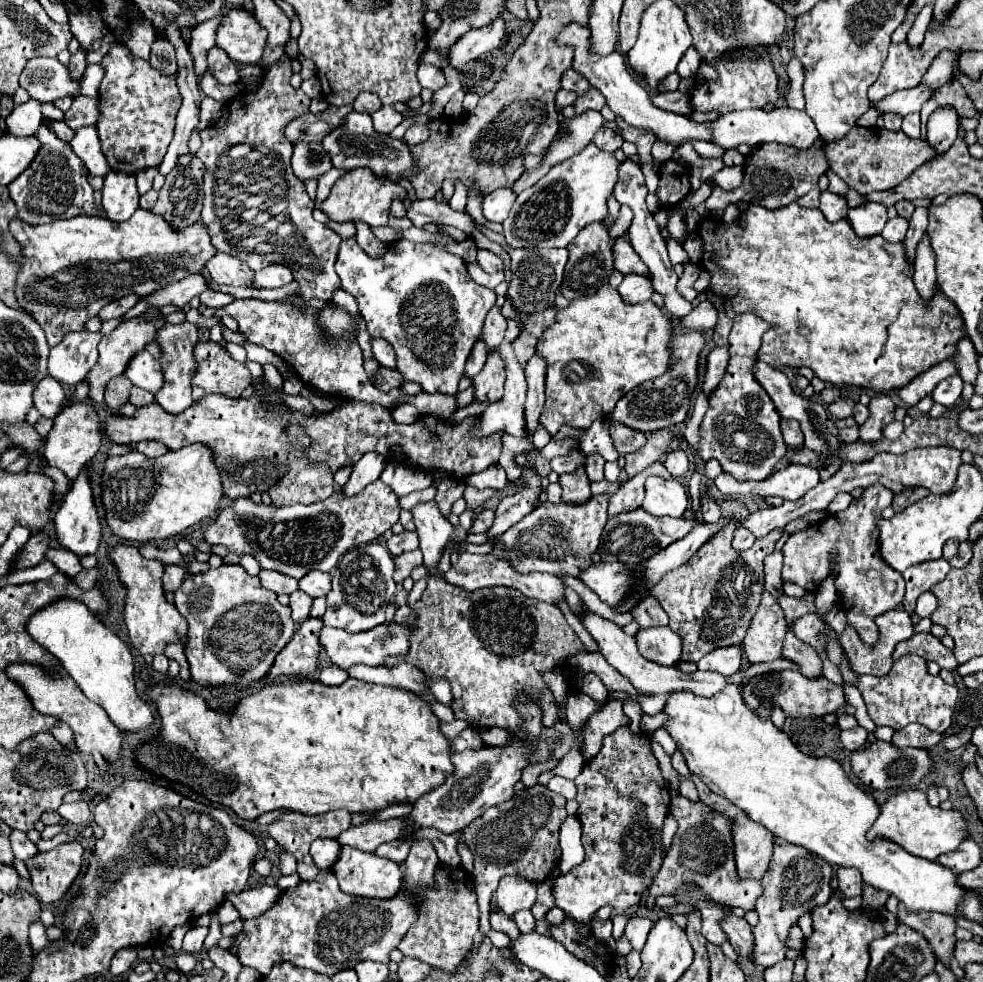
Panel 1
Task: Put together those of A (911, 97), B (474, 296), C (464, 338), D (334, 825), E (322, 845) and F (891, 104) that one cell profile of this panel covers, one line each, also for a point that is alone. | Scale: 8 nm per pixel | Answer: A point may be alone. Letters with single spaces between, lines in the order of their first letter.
A F
B C
D
E

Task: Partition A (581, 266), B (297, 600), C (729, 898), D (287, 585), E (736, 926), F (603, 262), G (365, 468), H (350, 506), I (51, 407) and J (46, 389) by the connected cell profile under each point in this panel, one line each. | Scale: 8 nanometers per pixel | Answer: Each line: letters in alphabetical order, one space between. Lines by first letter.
A F
B
C
D
E
G
H
I J

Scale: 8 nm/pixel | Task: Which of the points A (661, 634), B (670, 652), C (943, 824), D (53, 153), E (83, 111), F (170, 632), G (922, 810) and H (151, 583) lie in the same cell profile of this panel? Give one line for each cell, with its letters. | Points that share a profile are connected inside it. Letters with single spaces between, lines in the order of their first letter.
A B
C G
D
E
F H

